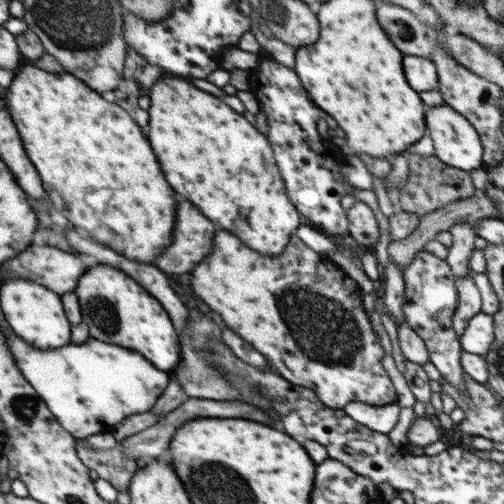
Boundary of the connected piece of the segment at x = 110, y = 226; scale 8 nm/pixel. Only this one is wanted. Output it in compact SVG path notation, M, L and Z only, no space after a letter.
M24 65L19 70L6 94L6 102L10 102L10 110L14 110L14 122L32 164L36 170L42 170L42 182L46 182L46 194L54 208L76 228L86 230L94 241L114 248L128 260L152 264L172 242L178 202L174 190L164 180L148 138L126 110L106 102L72 74L58 76L32 65Z

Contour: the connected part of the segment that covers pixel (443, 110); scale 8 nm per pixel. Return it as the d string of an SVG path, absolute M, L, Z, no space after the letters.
M433 106L426 112L426 124L434 142L435 155L447 165L471 173L472 170L485 167L483 146L477 130L466 117L456 112L451 106Z

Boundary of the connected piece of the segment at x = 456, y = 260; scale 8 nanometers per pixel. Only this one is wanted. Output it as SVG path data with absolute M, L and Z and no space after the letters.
M459 222L449 228L448 232L452 235L452 247L445 261L451 266L453 275L456 279L472 276L473 272L469 267L472 253L476 251L474 239L477 234L471 227L470 222Z

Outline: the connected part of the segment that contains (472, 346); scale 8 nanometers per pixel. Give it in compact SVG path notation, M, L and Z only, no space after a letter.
M482 312L468 321L465 331L459 337L464 351L486 355L495 339L494 319Z

